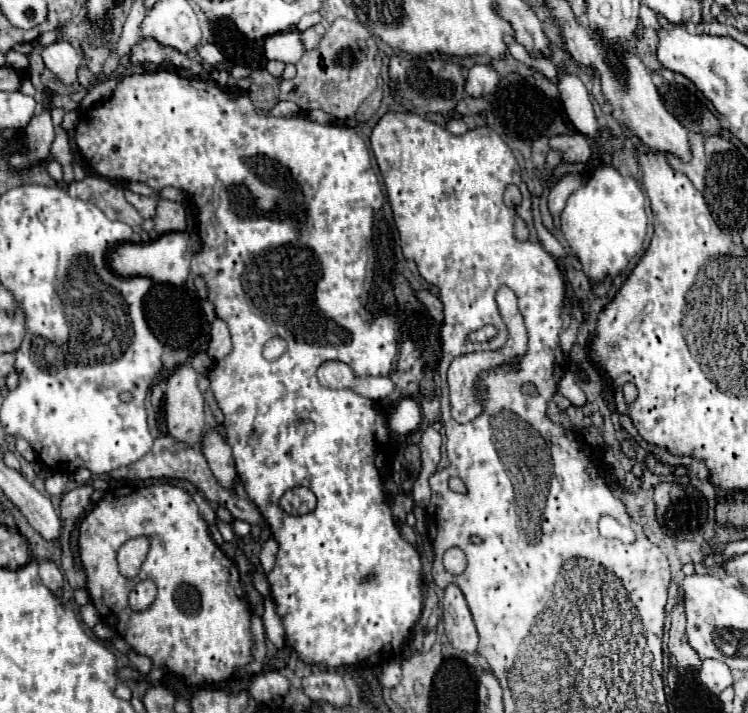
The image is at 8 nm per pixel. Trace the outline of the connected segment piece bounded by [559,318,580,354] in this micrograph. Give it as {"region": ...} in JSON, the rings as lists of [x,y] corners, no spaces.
{"region":[[[574,318],[571,326],[567,328],[559,337],[559,344],[564,354],[568,354],[577,340],[579,322]]]}

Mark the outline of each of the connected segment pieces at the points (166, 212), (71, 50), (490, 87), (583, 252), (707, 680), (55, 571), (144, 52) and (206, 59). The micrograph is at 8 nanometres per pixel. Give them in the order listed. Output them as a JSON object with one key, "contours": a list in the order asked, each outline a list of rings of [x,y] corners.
{"contours":[[[[158,200],[156,206],[156,216],[154,216],[154,230],[156,234],[166,234],[166,232],[182,232],[186,228],[186,214],[184,206],[180,202],[172,200]]],[[[68,42],[50,44],[42,50],[44,64],[64,82],[72,84],[76,80],[76,70],[86,62],[86,58],[80,54],[80,50]]],[[[476,64],[470,68],[466,76],[466,92],[474,98],[480,98],[482,94],[492,94],[500,82],[500,74],[486,66],[486,64]]],[[[602,166],[570,194],[560,214],[560,228],[590,280],[598,282],[604,276],[616,276],[642,248],[646,236],[644,194],[632,176],[622,176],[614,168]]],[[[702,660],[702,666],[698,670],[698,678],[716,696],[732,684],[730,668],[726,664],[722,664],[720,660]]],[[[46,560],[40,564],[40,578],[46,584],[46,588],[50,588],[54,594],[58,594],[58,590],[62,588],[62,582],[64,582],[60,568],[52,560]]],[[[152,36],[140,38],[132,50],[130,50],[130,62],[132,64],[162,64],[162,62],[170,62],[178,68],[192,68],[198,62],[192,62],[188,56],[184,56],[182,52],[178,52],[176,48],[170,48],[166,44],[160,44],[158,40],[154,40]]],[[[208,43],[206,46],[200,46],[198,52],[200,52],[202,62],[204,62],[204,64],[210,64],[210,66],[218,66],[218,64],[222,64],[222,60],[224,60],[222,52],[212,43]]]]}

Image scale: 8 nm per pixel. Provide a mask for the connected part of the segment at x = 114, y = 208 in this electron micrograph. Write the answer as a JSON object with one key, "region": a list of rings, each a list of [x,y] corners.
{"region":[[[86,176],[82,182],[72,182],[68,192],[80,200],[96,204],[110,220],[122,220],[132,228],[142,224],[142,216],[126,202],[124,188],[102,176]]]}

